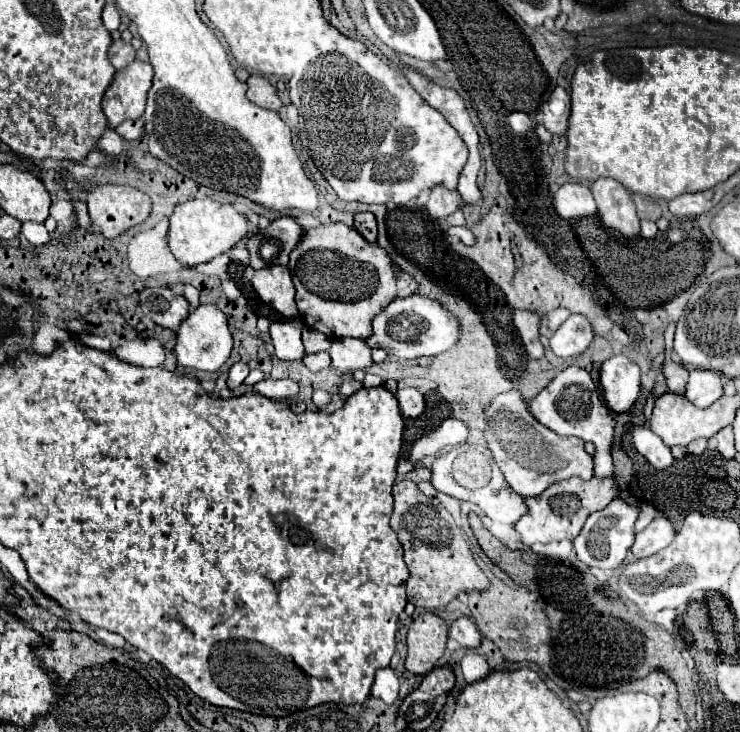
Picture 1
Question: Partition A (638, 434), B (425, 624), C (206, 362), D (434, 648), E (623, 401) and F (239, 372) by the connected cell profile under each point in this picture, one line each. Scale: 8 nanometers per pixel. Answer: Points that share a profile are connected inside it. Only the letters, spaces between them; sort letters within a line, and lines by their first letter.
A
B D
C
E
F

